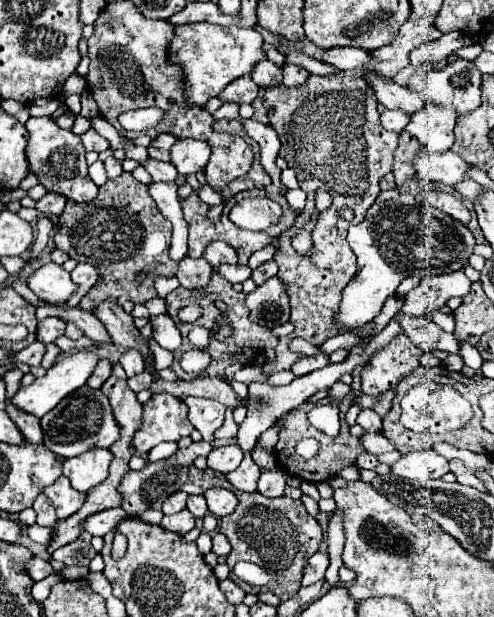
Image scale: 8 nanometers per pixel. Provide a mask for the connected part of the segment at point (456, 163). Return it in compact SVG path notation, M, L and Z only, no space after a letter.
M422 150L416 156L414 166L416 166L420 178L442 182L448 186L454 186L462 180L468 180L468 170L472 168L472 164L464 162L452 150L444 152L444 154L428 154L428 150Z

